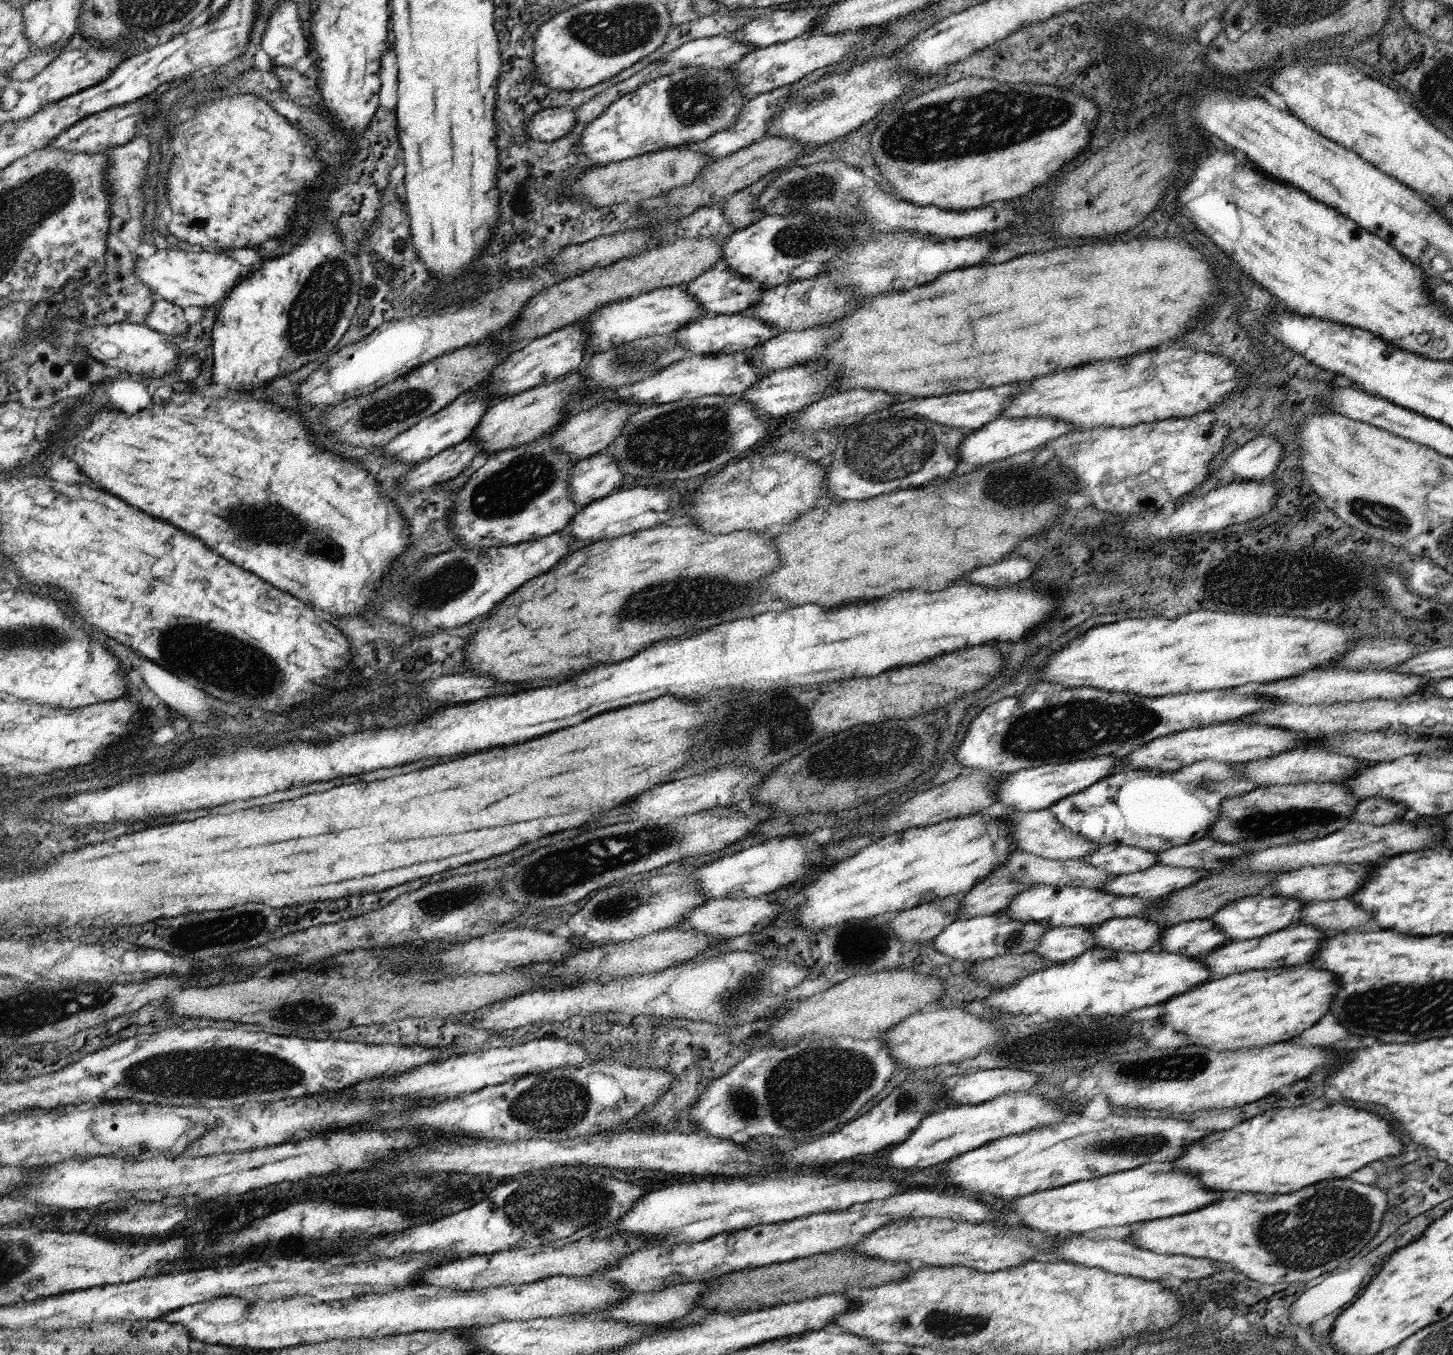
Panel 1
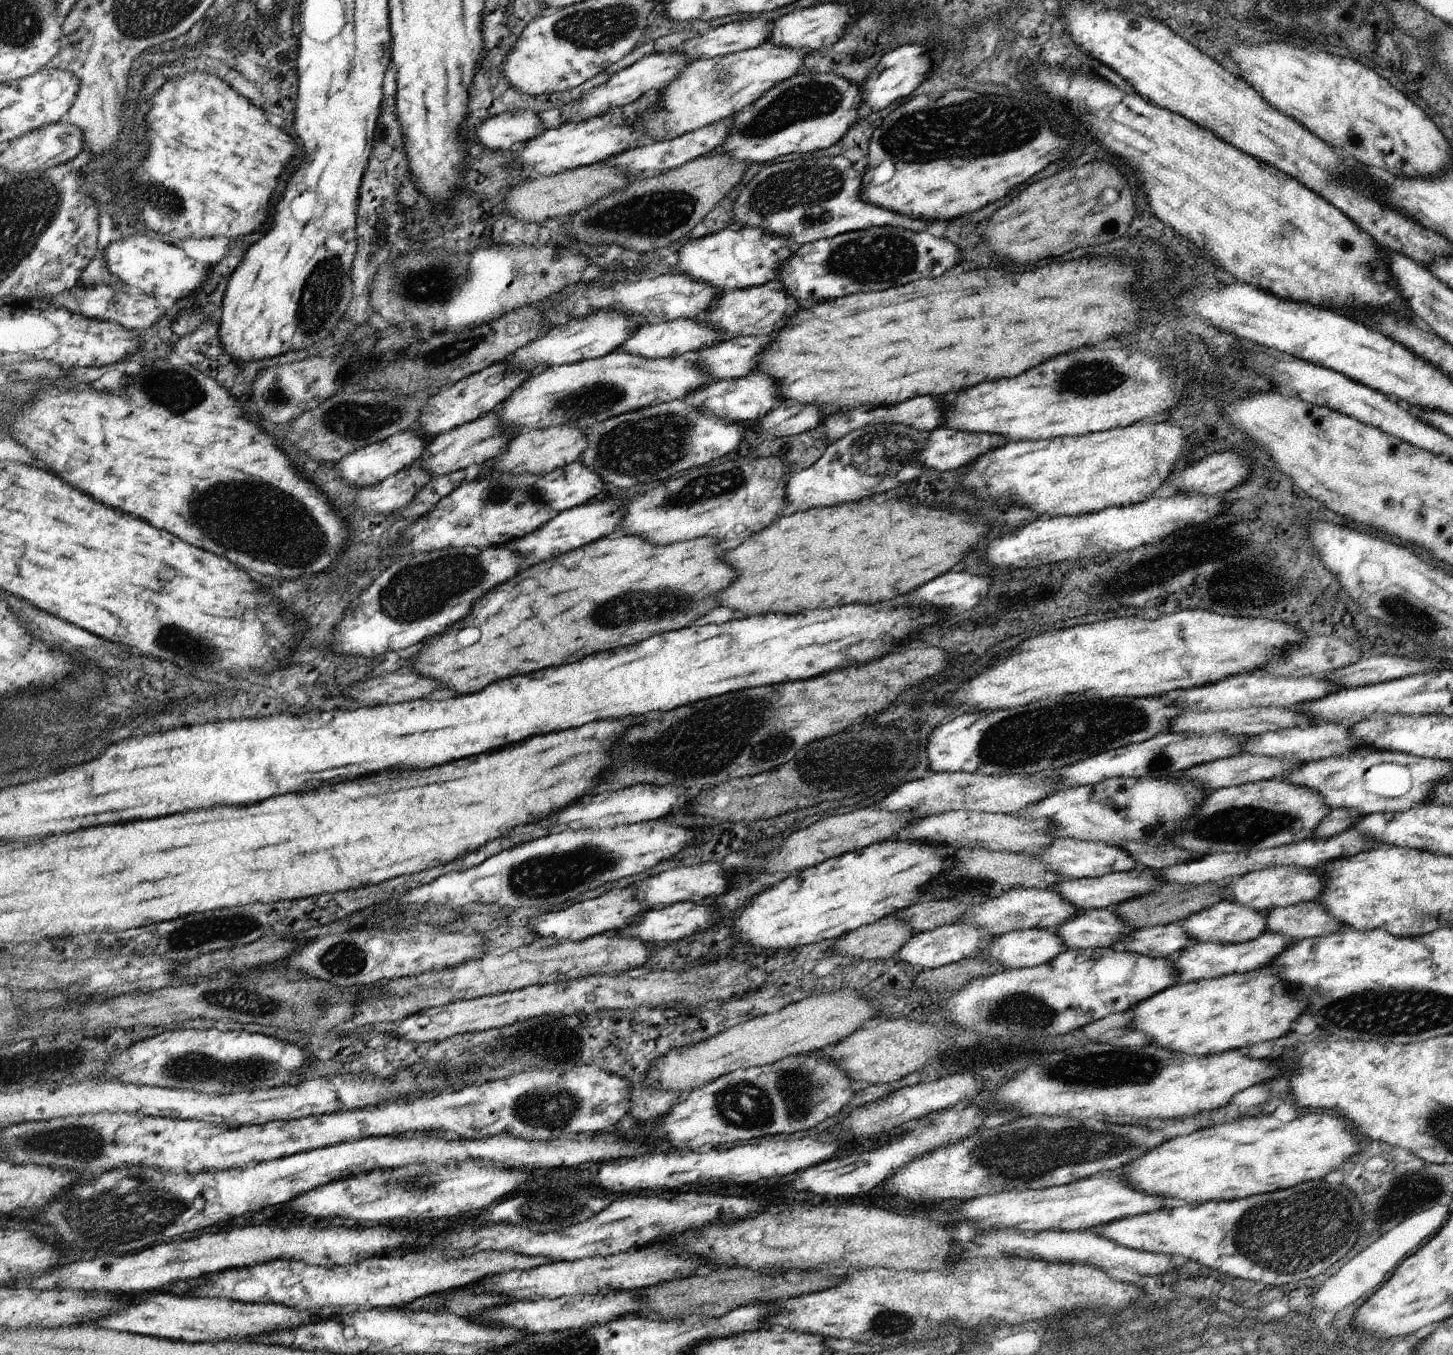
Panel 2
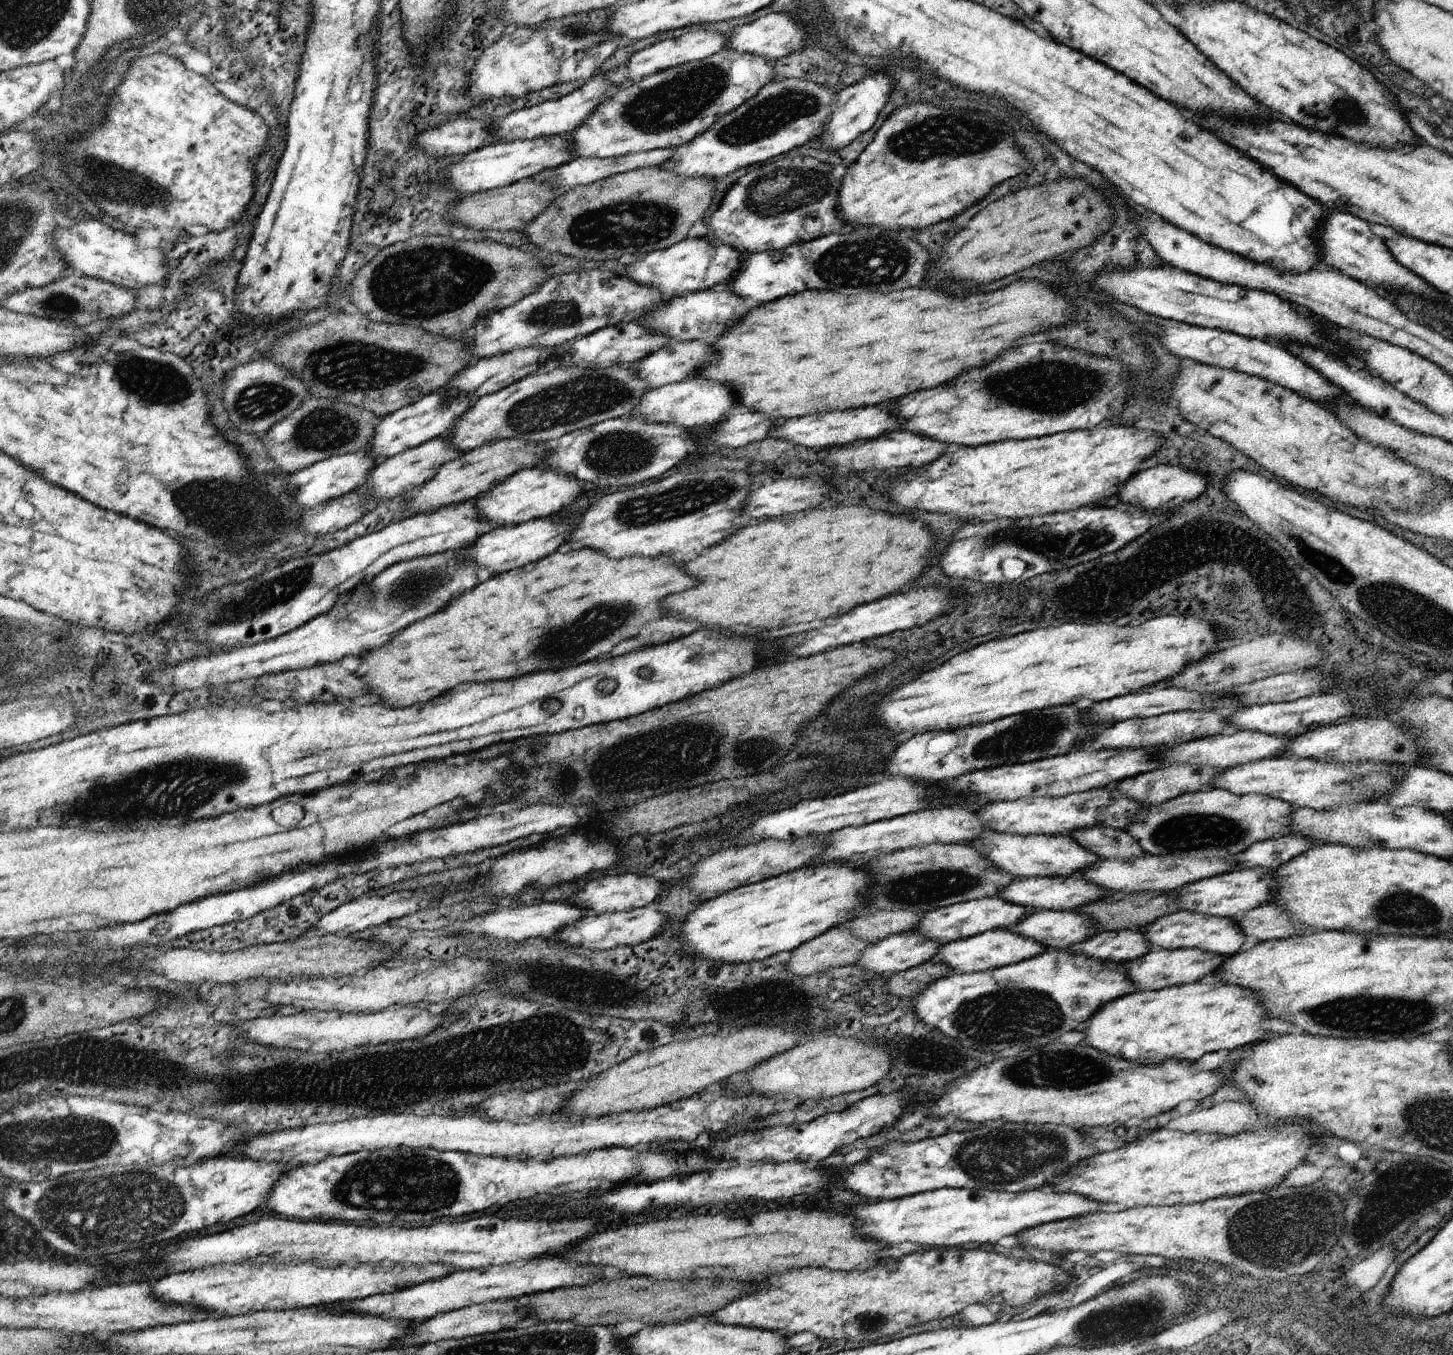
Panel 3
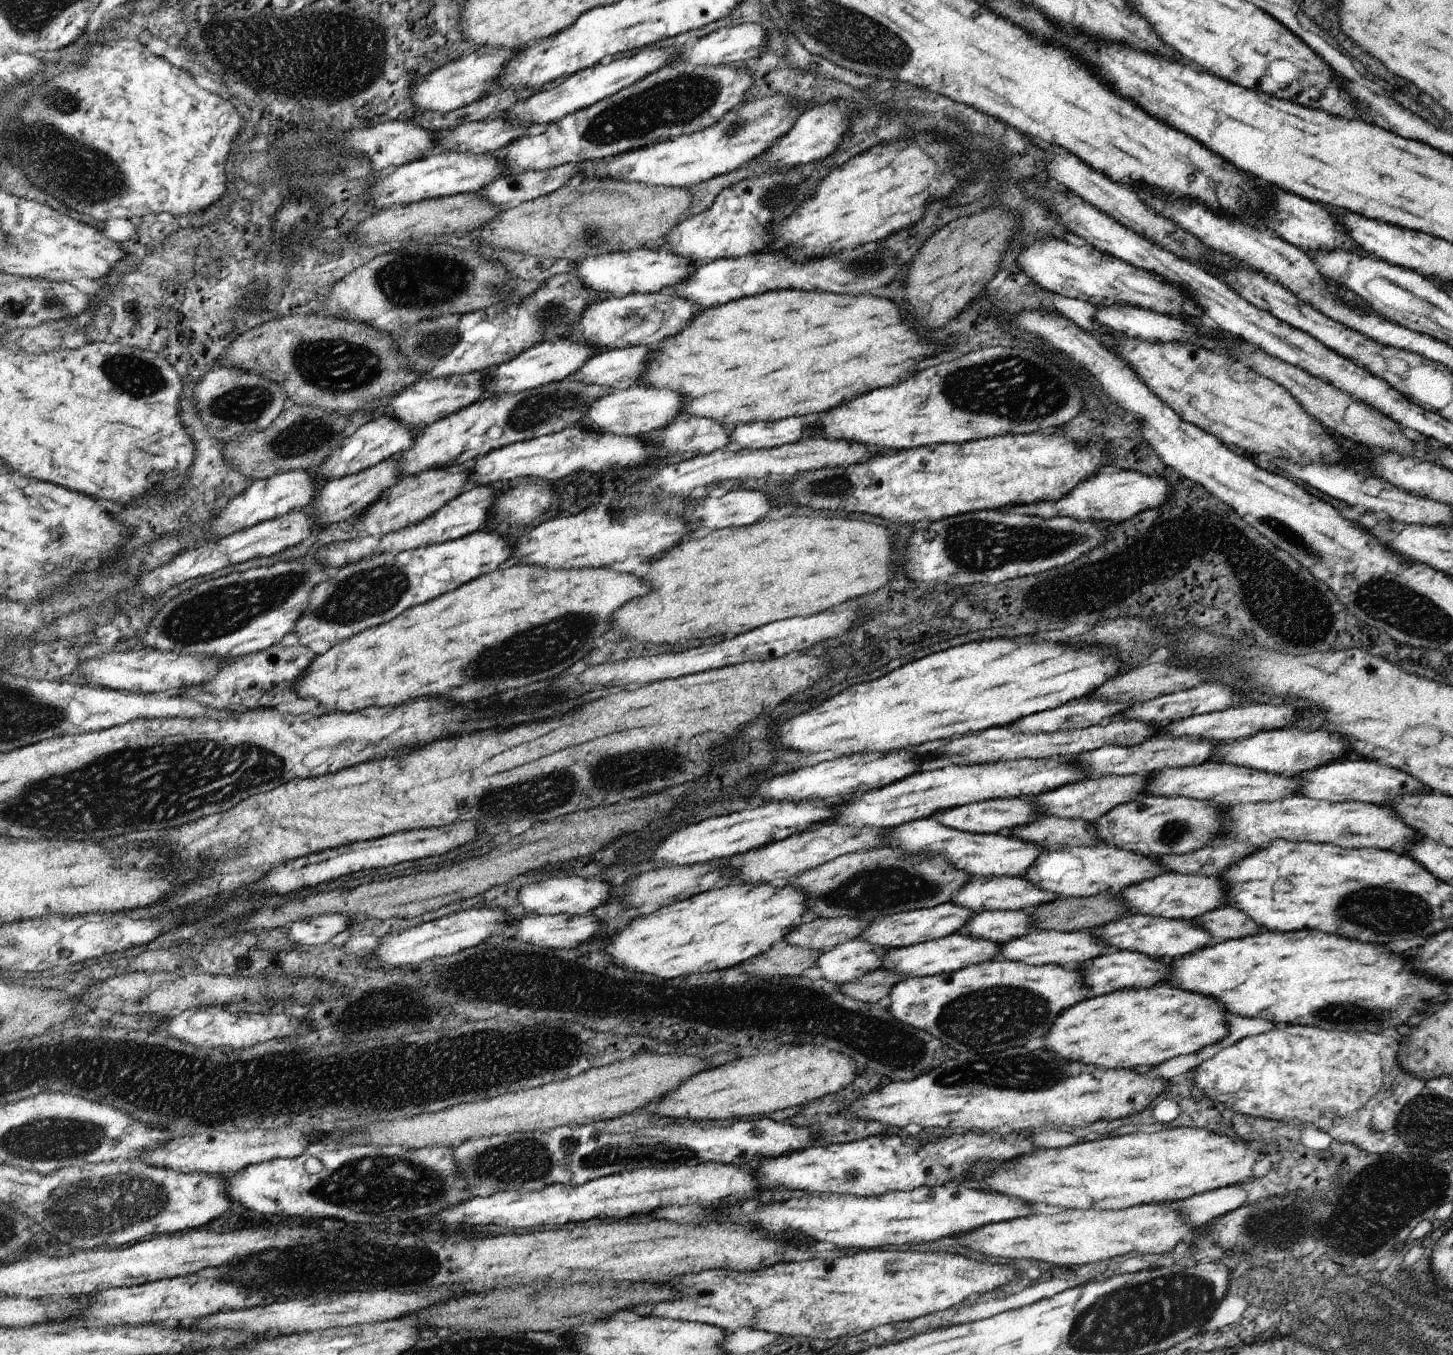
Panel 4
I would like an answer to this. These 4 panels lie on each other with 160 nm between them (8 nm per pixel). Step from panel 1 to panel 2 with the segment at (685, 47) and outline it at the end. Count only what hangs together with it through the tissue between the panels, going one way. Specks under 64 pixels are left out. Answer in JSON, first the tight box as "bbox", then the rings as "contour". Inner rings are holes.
{"bbox":[558,49,695,122],"contour":[[[678,49],[644,56],[643,58],[636,60],[626,69],[612,74],[602,85],[592,88],[577,101],[573,101],[572,103],[560,107],[558,110],[561,115],[565,116],[567,121],[575,122],[603,114],[611,107],[620,107],[633,102],[648,90],[653,89],[659,91],[660,89],[663,89],[668,83],[675,80],[678,75],[682,73],[689,62],[693,61],[695,60],[689,60],[688,56],[683,51],[679,51]]]}

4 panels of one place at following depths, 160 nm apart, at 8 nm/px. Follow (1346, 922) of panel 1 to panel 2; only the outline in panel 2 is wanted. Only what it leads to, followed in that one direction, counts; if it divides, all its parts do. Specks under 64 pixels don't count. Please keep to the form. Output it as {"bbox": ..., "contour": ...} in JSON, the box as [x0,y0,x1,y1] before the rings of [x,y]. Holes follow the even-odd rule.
{"bbox":[1266,900,1343,940],"contour":[[[1315,900],[1288,907],[1275,907],[1266,914],[1267,930],[1285,933],[1295,940],[1330,935],[1343,928]]]}

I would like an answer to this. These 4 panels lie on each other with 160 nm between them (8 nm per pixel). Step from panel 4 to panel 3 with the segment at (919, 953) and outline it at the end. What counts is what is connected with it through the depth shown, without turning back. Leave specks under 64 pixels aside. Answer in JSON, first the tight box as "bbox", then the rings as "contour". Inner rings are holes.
{"bbox":[933,929,1046,973],"contour":[[[993,929],[981,934],[943,944],[933,961],[945,963],[953,973],[974,973],[1016,965],[1040,955],[1046,948],[1039,941],[1019,936],[1009,929]]]}

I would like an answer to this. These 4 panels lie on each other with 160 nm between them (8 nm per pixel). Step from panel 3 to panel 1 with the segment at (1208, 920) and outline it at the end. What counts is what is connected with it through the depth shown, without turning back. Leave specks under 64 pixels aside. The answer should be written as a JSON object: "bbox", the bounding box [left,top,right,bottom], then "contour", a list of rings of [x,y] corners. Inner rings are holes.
{"bbox":[1211,895,1305,941],"contour":[[[1251,895],[1236,901],[1227,903],[1220,908],[1211,918],[1212,923],[1219,927],[1224,935],[1231,941],[1244,941],[1252,938],[1277,932],[1278,930],[1297,924],[1300,918],[1300,910],[1305,904],[1301,904],[1297,899],[1285,898],[1281,895]]]}

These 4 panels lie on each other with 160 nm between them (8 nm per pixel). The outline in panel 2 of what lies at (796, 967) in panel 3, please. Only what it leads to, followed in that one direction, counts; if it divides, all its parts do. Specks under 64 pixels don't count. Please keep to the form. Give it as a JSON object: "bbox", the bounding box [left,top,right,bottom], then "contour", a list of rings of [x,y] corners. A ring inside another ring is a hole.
{"bbox":[833,913,917,960],"contour":[[[891,913],[875,924],[849,931],[845,938],[833,943],[833,948],[839,950],[839,954],[861,957],[861,960],[893,959],[913,934],[917,932],[896,913]]]}

